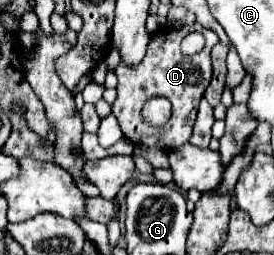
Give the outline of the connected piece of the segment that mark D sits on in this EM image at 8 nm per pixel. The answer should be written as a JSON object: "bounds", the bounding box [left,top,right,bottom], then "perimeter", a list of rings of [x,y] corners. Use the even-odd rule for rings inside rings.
{"bounds":[112,23,218,147],"perimeter":[[[198,23],[184,25],[180,31],[168,29],[162,33],[152,35],[148,45],[148,55],[140,65],[136,65],[132,71],[128,67],[120,67],[116,76],[116,101],[112,105],[112,115],[118,119],[124,135],[130,141],[140,141],[146,147],[180,147],[184,145],[192,135],[192,123],[196,121],[196,103],[200,103],[204,89],[210,83],[212,77],[212,63],[210,63],[210,49],[218,43],[218,35]],[[184,29],[200,31],[206,37],[206,47],[196,53],[194,57],[186,57],[180,53],[180,37],[184,37]],[[148,95],[164,95],[172,103],[172,115],[166,125],[154,127],[148,125],[142,117],[142,107],[148,101]]]}

